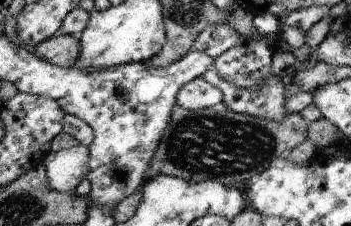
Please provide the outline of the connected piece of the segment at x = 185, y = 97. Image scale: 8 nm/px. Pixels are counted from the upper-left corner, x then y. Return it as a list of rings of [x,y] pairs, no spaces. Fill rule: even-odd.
[[[197,77],[182,87],[177,95],[176,105],[187,110],[201,110],[212,108],[222,101],[223,93],[220,89],[209,84],[204,77]]]

